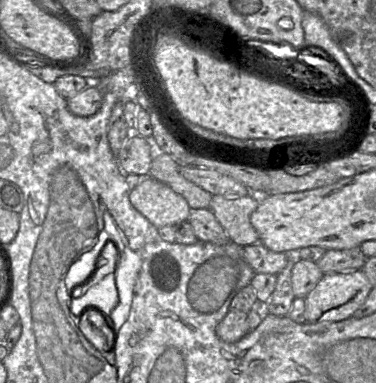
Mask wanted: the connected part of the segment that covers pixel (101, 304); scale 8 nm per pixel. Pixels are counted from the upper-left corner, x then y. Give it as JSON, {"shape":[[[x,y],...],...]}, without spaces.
{"shape":[[[117,255],[113,256],[114,270],[103,277],[94,286],[88,288],[84,295],[73,298],[71,313],[76,316],[77,304],[85,304],[86,309],[99,307],[96,312],[106,320],[106,324],[114,332],[115,326],[111,319],[111,312],[118,304],[118,289],[116,285],[115,271],[117,270]]]}

